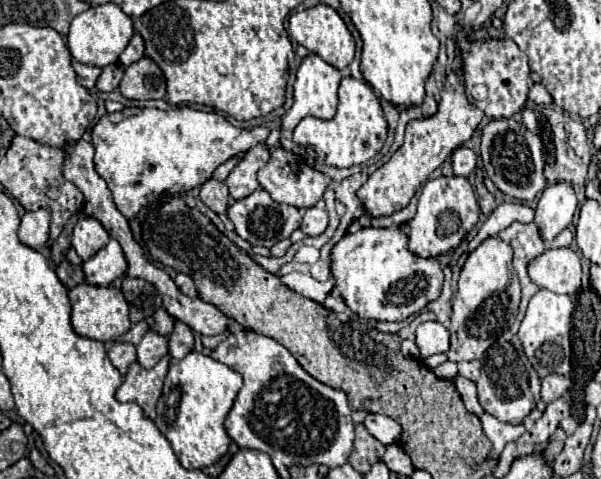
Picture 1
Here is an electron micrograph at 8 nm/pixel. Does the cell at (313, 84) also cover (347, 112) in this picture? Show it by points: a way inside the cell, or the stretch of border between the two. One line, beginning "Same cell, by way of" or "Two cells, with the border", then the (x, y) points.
Two cells, with the border (291, 133), (303, 118), (308, 117), (329, 121), (335, 117), (338, 108), (338, 89), (344, 74)

